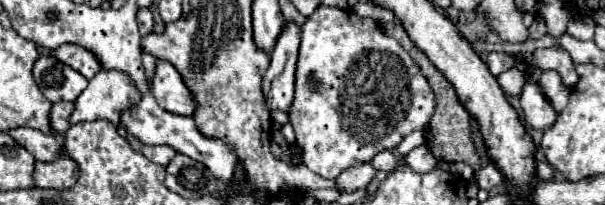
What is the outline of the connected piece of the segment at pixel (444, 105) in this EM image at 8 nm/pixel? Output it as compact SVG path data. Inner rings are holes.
M388 22L388 24L382 24L382 28L384 28L384 32L386 32L388 36L396 38L396 40L402 44L402 48L412 56L412 60L420 66L424 78L430 82L432 92L434 92L434 96L436 96L436 112L432 114L430 124L428 124L428 128L426 128L426 132L424 132L424 136L426 136L426 146L428 146L430 152L436 156L436 160L442 160L442 162L464 162L464 164L468 164L474 172L478 172L478 170L482 168L482 158L480 158L480 154L478 154L478 150L476 150L476 146L474 146L474 138L472 138L472 116L470 116L470 112L462 106L462 102L458 100L454 86L438 72L438 68L428 60L428 56L426 56L424 52L420 52L420 50L410 42L408 34L404 32L404 28L402 28L400 24Z

